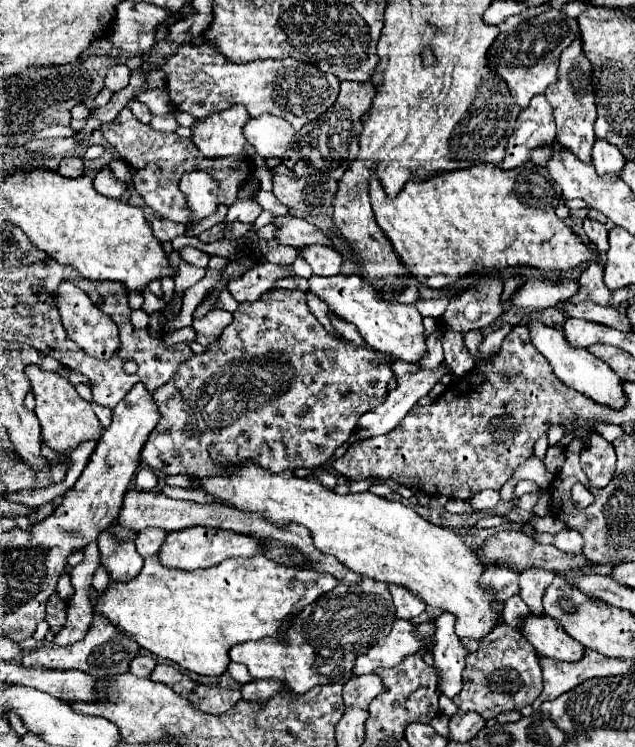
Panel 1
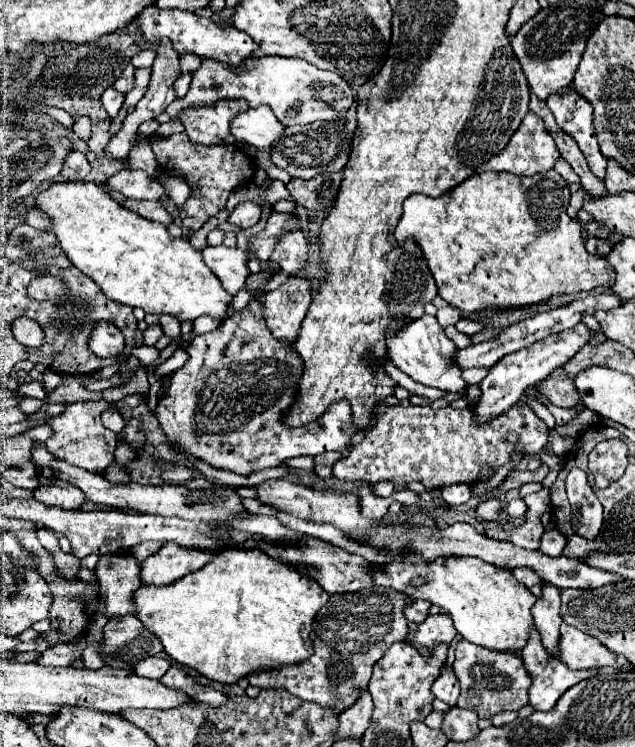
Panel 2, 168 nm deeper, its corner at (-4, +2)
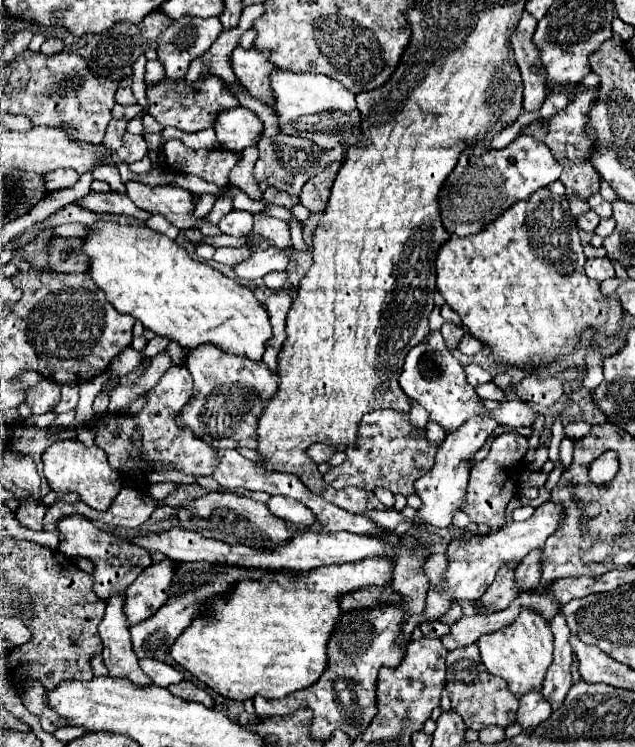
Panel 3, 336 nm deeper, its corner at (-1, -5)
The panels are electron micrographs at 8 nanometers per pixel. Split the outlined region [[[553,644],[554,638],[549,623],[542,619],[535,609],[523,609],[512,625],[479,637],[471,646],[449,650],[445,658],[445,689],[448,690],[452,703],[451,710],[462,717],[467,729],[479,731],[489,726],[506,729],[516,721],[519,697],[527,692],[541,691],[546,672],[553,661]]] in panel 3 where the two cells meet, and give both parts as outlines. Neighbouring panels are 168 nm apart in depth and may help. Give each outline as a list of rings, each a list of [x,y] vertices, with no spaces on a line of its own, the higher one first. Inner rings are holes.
[[[535,609],[521,610],[512,625],[479,637],[475,644],[486,670],[491,676],[502,678],[512,695],[520,697],[527,692],[541,691],[546,672],[553,661],[554,638],[549,623]]]
[[[477,644],[464,648],[449,650],[445,658],[446,687],[451,700],[451,710],[459,714],[466,728],[482,730],[489,726],[506,729],[516,721],[516,711],[519,706],[519,697],[512,695],[506,682],[491,674],[484,667],[479,657]]]

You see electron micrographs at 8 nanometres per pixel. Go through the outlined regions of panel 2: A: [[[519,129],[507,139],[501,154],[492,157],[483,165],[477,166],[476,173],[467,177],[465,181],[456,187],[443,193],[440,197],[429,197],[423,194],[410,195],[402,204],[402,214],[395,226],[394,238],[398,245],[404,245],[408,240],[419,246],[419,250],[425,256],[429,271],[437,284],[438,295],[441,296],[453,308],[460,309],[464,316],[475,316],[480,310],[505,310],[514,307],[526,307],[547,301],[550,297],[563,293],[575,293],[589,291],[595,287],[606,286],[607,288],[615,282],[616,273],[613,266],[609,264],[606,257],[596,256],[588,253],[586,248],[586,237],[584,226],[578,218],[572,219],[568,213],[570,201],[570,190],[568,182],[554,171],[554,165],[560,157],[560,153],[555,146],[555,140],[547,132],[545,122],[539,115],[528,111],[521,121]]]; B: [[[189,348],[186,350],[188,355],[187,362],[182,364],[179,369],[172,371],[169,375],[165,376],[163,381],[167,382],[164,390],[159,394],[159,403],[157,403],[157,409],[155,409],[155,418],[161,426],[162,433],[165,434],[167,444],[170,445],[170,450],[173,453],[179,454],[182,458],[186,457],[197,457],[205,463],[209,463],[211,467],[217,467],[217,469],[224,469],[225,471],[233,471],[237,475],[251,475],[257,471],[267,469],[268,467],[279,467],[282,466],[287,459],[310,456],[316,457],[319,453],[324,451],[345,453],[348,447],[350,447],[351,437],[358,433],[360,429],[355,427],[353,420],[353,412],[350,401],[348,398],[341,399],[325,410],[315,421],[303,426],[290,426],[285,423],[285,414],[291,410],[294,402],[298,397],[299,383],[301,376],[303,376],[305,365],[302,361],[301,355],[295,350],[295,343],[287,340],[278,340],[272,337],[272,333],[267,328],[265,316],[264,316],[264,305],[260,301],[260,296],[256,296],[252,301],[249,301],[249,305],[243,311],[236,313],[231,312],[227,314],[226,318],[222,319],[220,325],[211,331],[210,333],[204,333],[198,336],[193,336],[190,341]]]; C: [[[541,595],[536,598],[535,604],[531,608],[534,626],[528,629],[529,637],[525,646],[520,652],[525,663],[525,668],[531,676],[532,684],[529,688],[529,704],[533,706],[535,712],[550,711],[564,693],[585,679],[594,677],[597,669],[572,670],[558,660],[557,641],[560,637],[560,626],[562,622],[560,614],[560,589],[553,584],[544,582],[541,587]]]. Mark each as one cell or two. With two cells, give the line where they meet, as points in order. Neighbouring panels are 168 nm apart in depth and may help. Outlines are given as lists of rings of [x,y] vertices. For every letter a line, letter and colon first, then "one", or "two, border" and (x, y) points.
A: two, border (553, 169), (537, 172), (534, 175), (518, 175), (508, 171), (492, 170), (476, 172)
B: one
C: two, border (534, 625), (540, 634), (544, 649), (550, 656), (557, 658)

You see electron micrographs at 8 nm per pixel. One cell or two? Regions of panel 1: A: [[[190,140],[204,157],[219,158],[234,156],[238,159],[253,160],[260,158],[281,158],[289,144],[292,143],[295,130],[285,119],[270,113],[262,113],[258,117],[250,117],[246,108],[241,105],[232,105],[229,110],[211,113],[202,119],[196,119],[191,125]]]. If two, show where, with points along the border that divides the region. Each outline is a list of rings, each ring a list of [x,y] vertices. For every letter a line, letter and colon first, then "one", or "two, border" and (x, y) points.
A: two, border (250, 117), (242, 126), (241, 133), (257, 156)

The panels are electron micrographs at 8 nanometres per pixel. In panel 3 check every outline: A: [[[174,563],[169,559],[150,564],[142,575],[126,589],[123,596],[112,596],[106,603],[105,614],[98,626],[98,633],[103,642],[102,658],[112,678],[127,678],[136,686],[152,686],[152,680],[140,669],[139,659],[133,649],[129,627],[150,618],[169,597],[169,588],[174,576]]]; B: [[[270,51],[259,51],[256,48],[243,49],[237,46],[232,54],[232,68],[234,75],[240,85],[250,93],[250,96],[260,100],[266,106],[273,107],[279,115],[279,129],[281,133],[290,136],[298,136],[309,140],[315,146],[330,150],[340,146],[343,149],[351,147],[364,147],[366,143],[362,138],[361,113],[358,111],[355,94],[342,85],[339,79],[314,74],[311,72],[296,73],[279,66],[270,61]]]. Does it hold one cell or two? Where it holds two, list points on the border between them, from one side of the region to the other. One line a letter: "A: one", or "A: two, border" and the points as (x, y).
A: two, border (123, 596), (123, 613), (129, 626)
B: two, border (278, 69), (276, 68), (270, 74), (270, 90), (274, 96), (273, 106)

